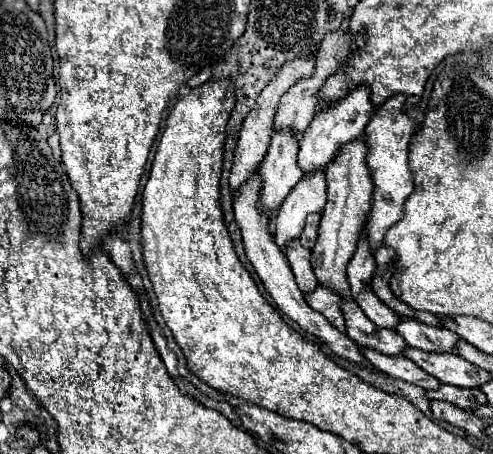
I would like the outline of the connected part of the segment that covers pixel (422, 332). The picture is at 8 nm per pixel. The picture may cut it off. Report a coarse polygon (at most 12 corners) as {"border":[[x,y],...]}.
{"border":[[402,318],[396,332],[418,350],[456,352],[460,336],[448,328]]}

